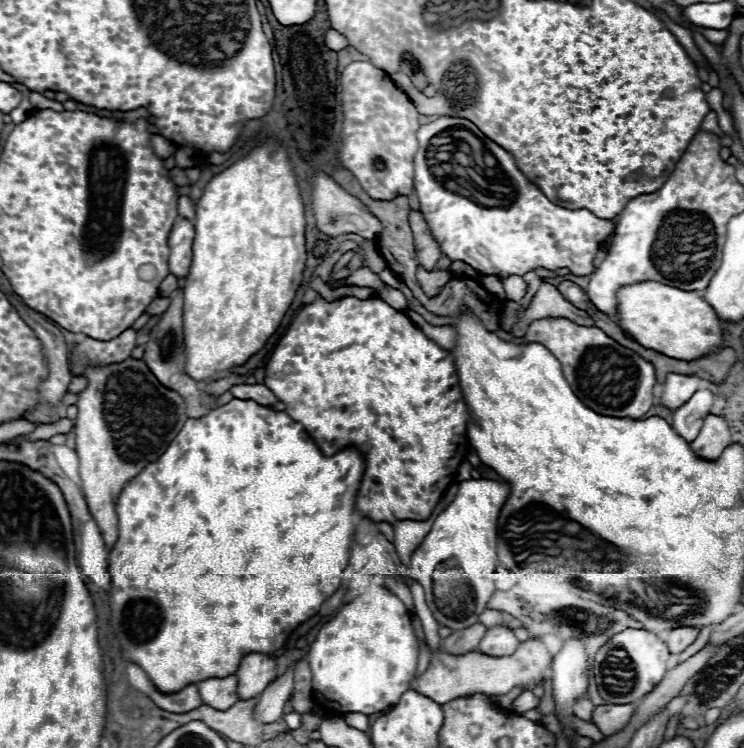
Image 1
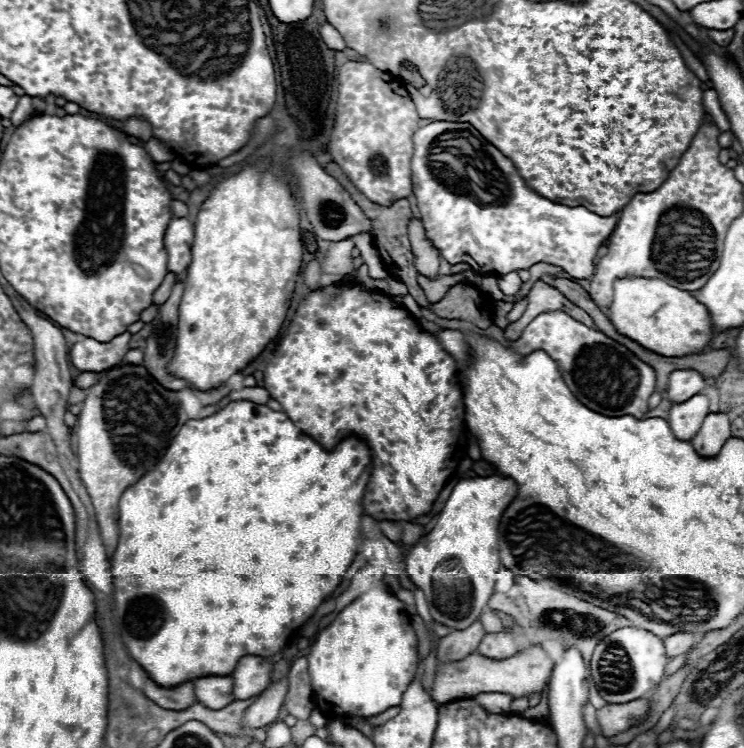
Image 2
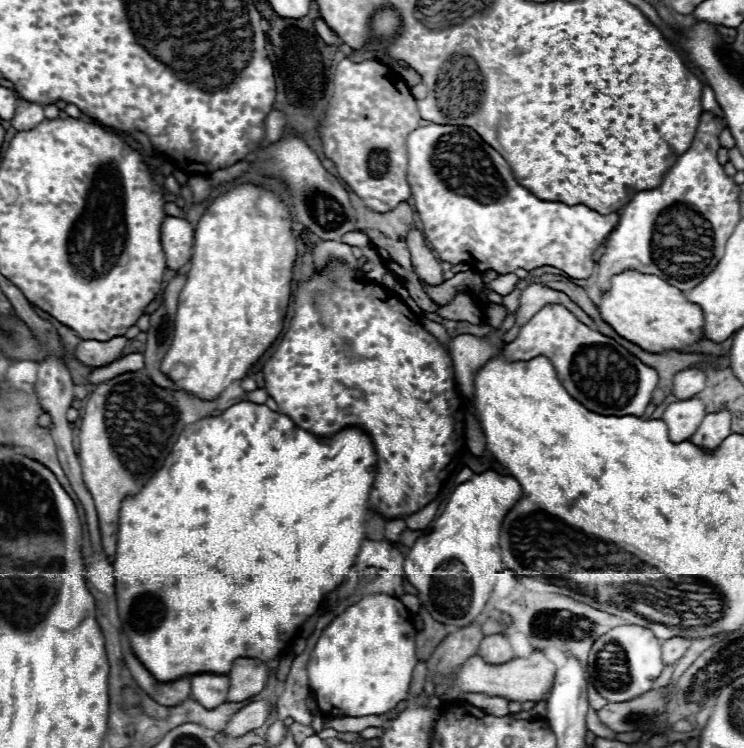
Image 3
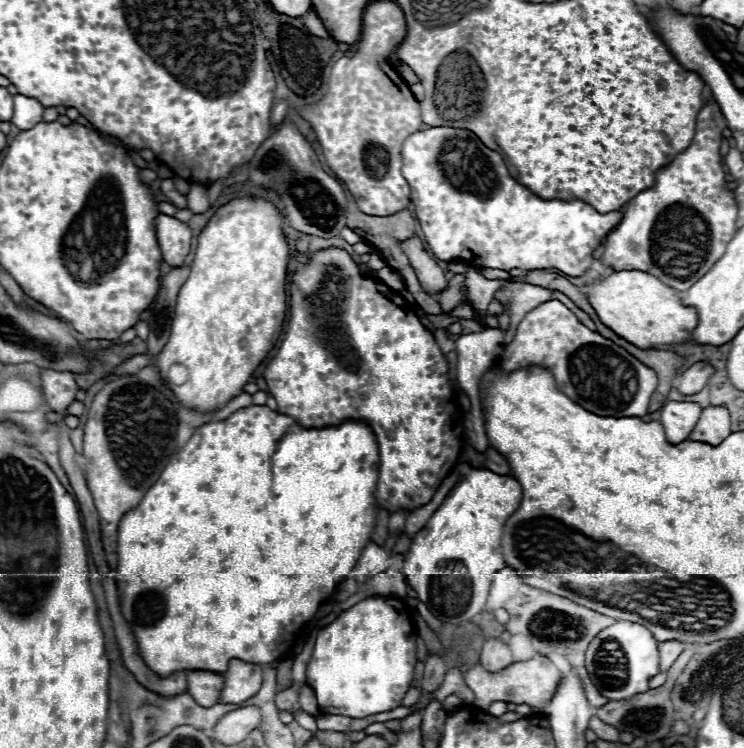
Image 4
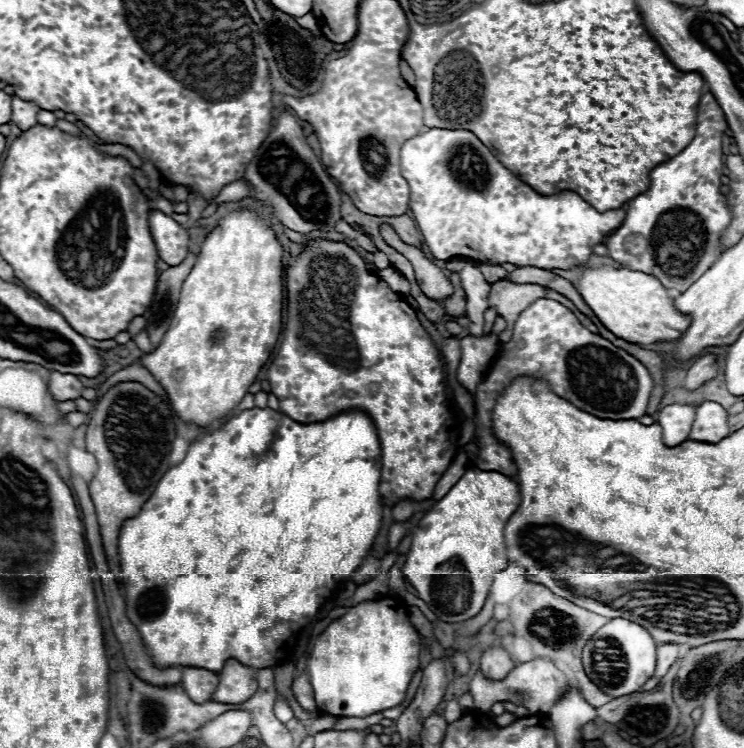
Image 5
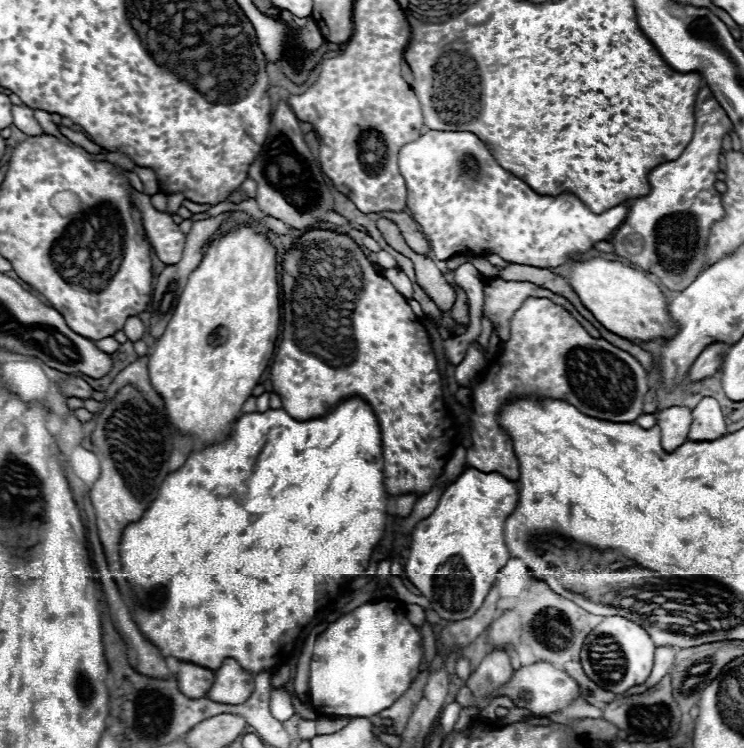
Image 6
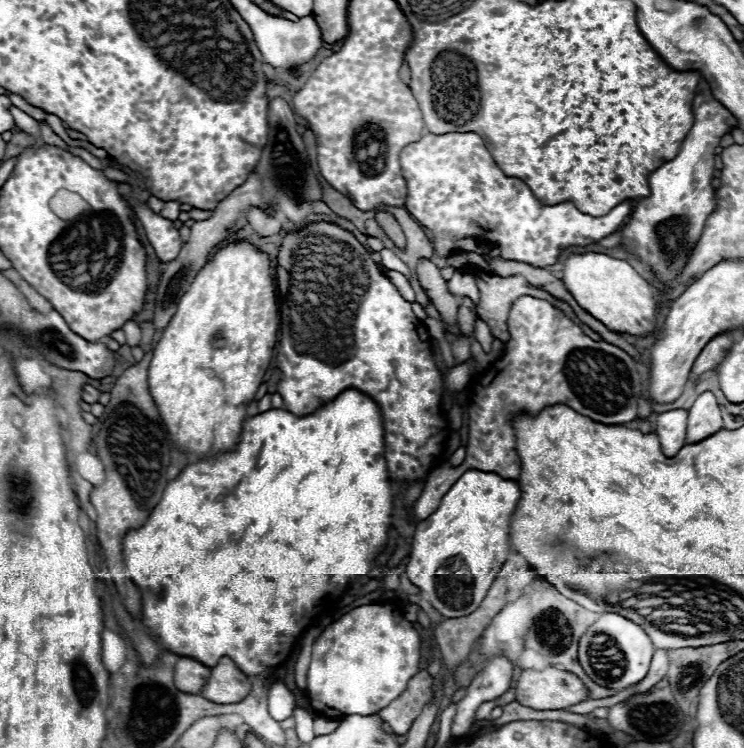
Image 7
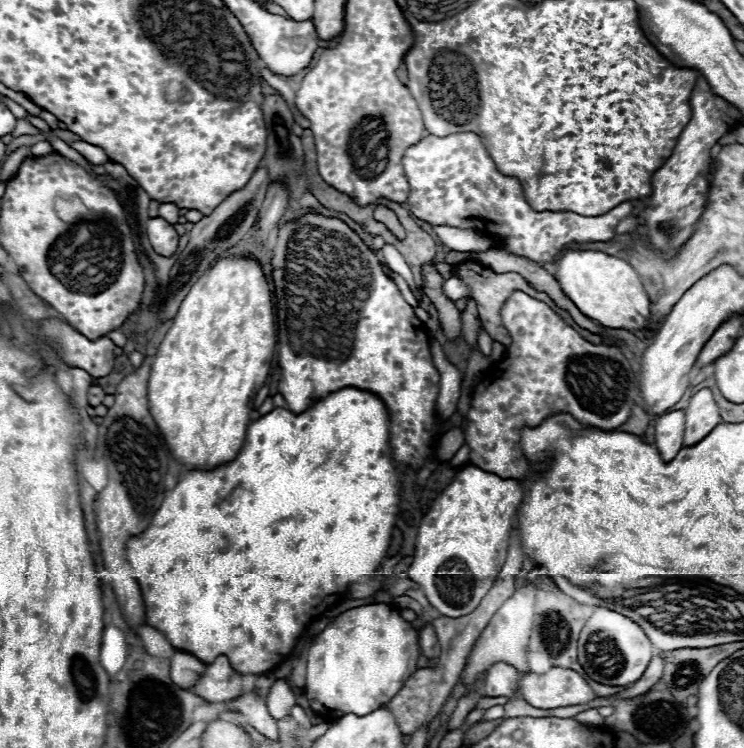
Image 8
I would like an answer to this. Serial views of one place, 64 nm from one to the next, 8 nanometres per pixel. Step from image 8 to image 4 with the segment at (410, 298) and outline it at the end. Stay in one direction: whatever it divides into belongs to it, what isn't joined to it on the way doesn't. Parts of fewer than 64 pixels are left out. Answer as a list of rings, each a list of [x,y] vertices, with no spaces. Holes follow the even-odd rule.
[[[386,266],[386,268],[382,268],[382,270],[378,270],[376,272],[376,276],[378,276],[378,280],[380,282],[384,282],[386,286],[390,286],[392,290],[406,290],[406,284],[404,284],[404,280],[402,280],[402,276],[398,274],[398,272],[394,272],[390,266]]]

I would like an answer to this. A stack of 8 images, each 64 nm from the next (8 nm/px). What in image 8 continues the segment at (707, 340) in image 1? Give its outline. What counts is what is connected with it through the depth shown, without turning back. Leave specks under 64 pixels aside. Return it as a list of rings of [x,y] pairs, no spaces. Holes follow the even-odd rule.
[[[568,250],[558,260],[554,278],[558,278],[562,292],[578,306],[578,310],[588,318],[594,318],[600,326],[626,330],[642,330],[646,326],[650,300],[638,274],[626,260],[594,250]]]

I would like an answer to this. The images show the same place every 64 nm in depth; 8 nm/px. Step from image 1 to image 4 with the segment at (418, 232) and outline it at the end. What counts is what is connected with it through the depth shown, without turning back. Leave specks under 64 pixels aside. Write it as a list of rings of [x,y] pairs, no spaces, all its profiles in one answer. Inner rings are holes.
[[[414,236],[414,238],[406,240],[406,242],[400,242],[400,248],[408,256],[408,260],[410,260],[410,264],[414,268],[414,272],[416,272],[416,278],[418,278],[420,286],[426,292],[438,294],[438,292],[446,290],[448,280],[444,276],[444,270],[424,250],[424,244],[422,244],[422,240],[418,236]]]

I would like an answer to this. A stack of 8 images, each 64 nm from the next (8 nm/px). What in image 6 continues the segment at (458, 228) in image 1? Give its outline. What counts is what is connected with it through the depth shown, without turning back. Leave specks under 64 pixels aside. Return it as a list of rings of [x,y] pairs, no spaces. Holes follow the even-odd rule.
[[[426,132],[418,140],[402,146],[398,166],[408,188],[408,212],[420,224],[438,260],[448,260],[458,252],[466,254],[468,248],[472,254],[496,252],[506,262],[514,264],[526,262],[526,266],[554,268],[564,264],[572,254],[586,252],[596,242],[610,238],[628,214],[624,204],[614,206],[604,214],[592,214],[572,194],[562,194],[558,198],[536,194],[526,182],[500,168],[486,144],[472,132]]]

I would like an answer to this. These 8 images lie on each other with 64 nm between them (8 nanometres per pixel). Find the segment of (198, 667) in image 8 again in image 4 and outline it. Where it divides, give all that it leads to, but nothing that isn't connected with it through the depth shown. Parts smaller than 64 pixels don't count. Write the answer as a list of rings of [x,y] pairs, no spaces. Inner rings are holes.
[[[188,670],[186,682],[188,682],[188,694],[200,706],[212,706],[220,702],[220,690],[224,686],[222,674],[208,670]]]

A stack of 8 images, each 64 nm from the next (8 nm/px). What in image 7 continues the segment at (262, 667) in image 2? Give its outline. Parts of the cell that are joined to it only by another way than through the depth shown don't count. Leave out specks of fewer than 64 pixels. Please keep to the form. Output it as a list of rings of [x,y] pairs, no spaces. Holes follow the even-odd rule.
[[[220,658],[220,662],[210,670],[210,678],[202,688],[202,696],[216,704],[240,702],[248,696],[252,684],[246,680],[246,674],[236,668],[230,658]]]

